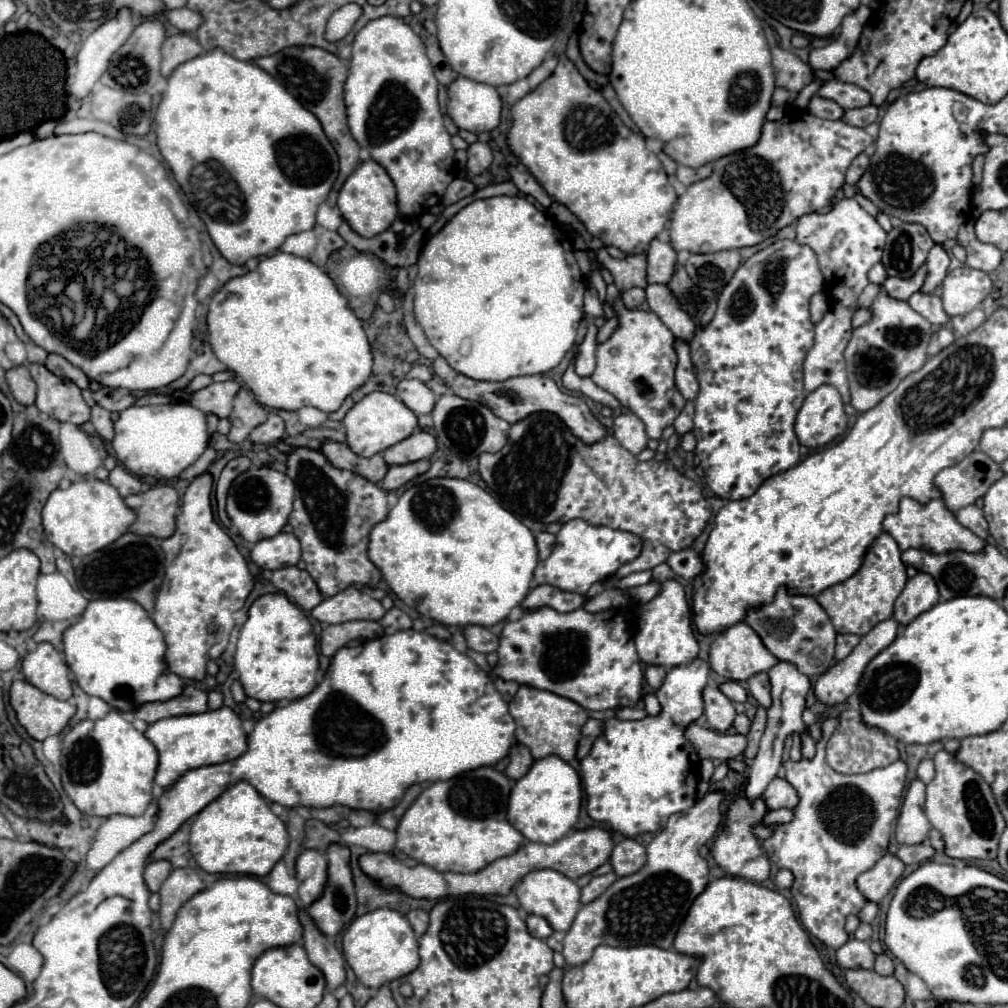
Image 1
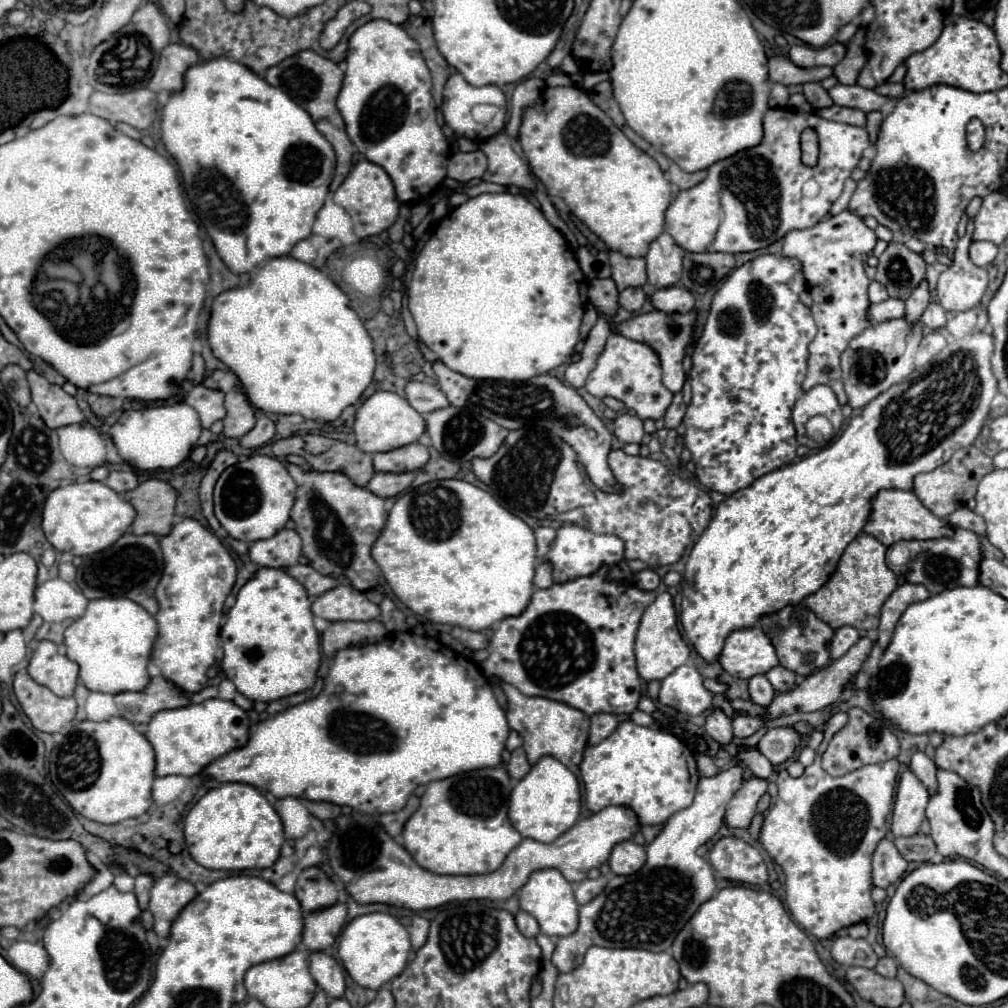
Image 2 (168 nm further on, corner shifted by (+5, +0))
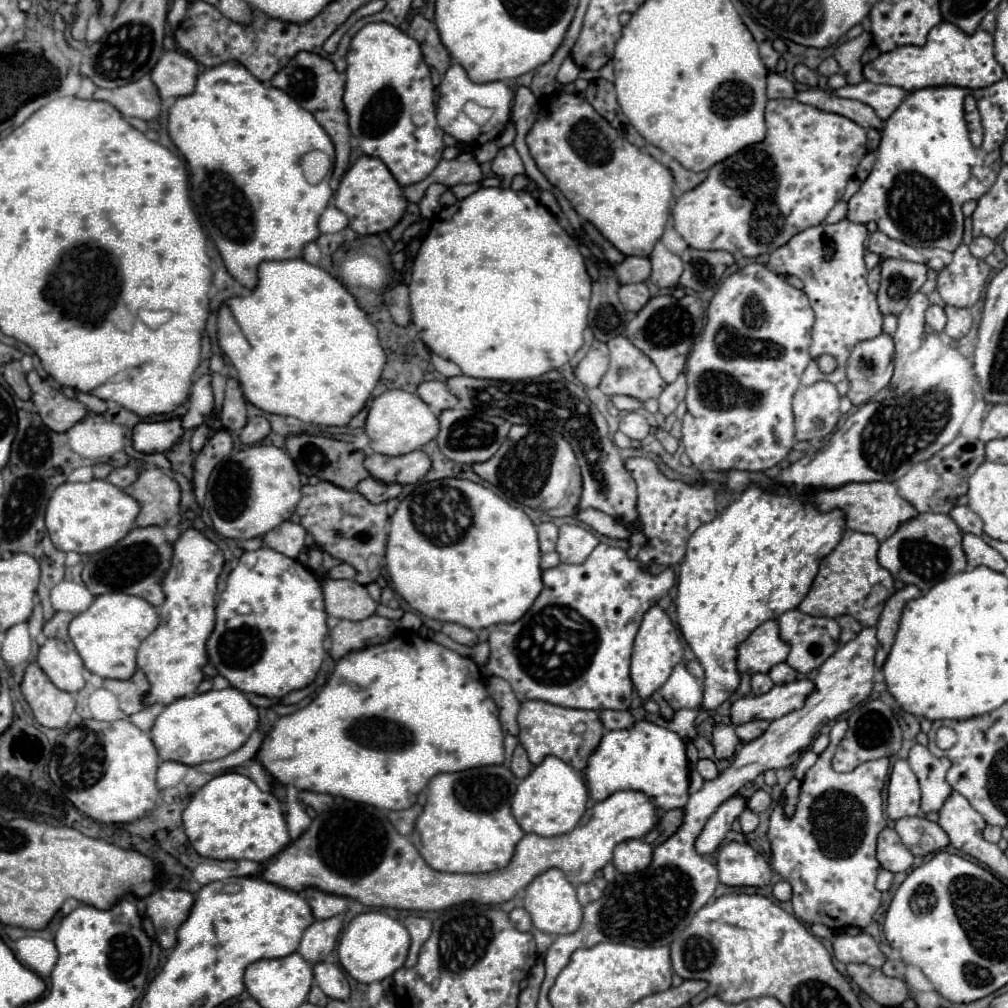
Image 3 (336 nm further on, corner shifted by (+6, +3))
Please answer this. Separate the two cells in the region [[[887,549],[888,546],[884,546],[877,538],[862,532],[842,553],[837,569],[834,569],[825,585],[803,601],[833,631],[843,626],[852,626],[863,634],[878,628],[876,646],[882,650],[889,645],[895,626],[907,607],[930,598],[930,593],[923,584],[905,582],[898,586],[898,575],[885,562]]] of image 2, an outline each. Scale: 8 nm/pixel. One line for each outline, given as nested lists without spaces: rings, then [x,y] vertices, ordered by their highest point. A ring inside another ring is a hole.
[[[862,532],[859,534],[838,560],[837,569],[826,581],[824,586],[817,589],[804,599],[803,603],[828,626],[837,631],[843,626],[852,626],[860,633],[877,629],[883,603],[897,589],[897,577],[885,562],[888,546],[884,546],[874,536]]]
[[[905,582],[898,586],[895,591],[883,603],[878,627],[879,638],[876,646],[885,649],[893,637],[893,631],[901,615],[905,613],[908,606],[930,598],[930,593],[923,584]]]

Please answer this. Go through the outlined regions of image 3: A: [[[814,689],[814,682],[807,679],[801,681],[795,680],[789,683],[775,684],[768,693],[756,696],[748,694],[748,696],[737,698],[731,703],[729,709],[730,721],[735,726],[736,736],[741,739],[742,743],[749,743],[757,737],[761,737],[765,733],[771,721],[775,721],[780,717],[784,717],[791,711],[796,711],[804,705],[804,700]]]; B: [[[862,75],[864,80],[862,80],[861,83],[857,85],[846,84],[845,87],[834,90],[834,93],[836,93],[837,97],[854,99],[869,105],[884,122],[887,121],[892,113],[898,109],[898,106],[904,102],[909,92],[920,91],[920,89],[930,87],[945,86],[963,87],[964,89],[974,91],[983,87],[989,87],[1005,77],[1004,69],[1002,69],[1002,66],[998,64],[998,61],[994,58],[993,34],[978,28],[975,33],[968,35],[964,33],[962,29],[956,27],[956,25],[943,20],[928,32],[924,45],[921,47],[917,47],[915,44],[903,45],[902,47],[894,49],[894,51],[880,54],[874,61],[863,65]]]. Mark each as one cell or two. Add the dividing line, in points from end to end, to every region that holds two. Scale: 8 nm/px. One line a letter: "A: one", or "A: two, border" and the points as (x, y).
A: two, border (770, 721), (752, 719), (735, 726)
B: two, border (864, 80), (893, 84), (904, 88), (908, 92)

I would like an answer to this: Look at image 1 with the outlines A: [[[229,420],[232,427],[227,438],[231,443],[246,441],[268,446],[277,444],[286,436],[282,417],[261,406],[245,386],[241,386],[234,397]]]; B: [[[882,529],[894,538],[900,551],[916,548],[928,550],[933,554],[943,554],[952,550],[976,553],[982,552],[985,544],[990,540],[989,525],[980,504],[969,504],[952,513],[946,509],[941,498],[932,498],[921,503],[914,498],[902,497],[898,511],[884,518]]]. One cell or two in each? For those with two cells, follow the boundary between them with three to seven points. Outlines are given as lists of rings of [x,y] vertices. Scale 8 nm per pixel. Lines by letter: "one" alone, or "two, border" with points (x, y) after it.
A: two, border (270, 411), (266, 418), (248, 435), (248, 441)
B: two, border (954, 513), (953, 515), (960, 523), (976, 535), (987, 540)

